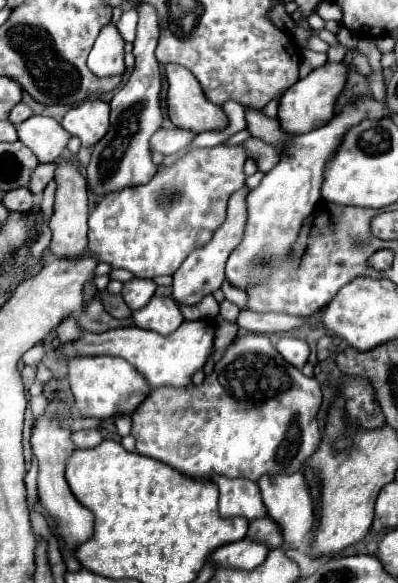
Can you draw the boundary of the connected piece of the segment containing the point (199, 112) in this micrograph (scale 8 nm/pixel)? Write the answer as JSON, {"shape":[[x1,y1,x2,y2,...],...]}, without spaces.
{"shape":[[166,64,166,106,168,118,178,128,188,128,194,132,218,130,226,126,226,116,220,106,206,102,198,80,178,64]]}

